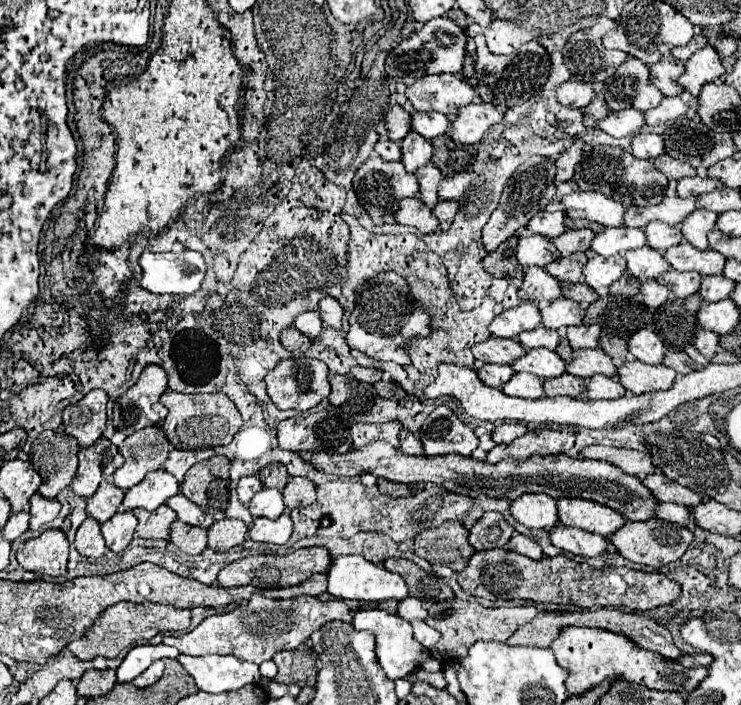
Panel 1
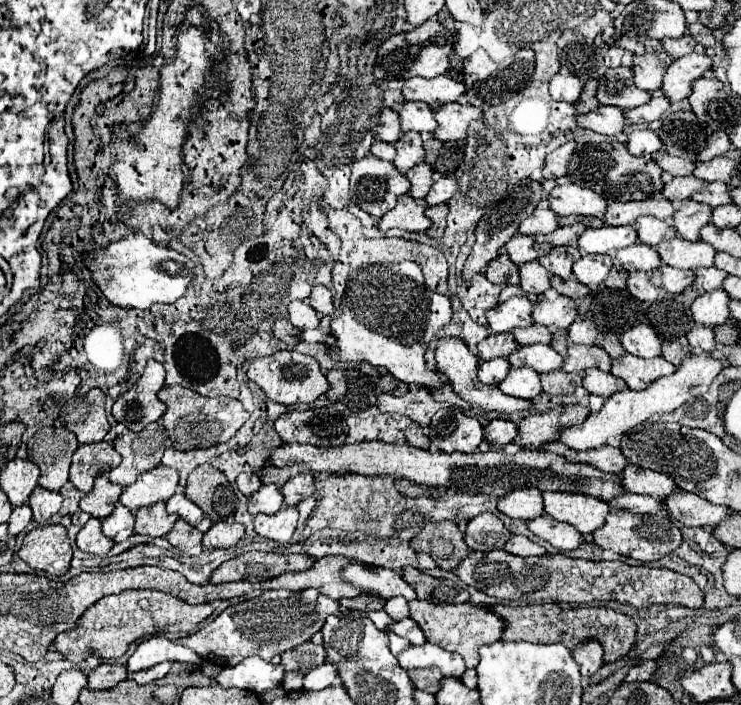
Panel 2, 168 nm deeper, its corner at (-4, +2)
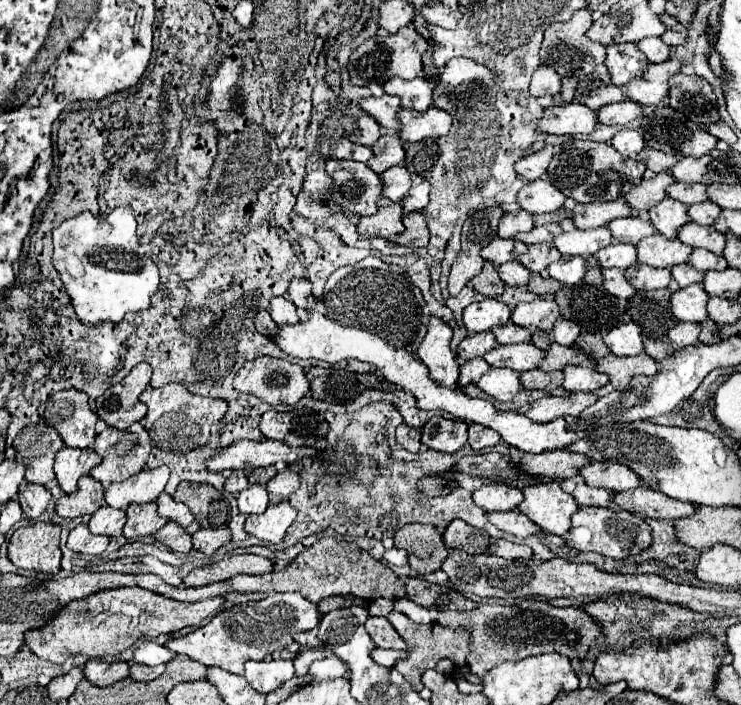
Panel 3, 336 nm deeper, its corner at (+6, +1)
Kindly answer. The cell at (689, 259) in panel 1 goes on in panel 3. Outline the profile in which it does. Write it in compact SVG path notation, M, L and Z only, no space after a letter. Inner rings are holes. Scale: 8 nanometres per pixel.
M652 234L648 238L642 238L636 244L636 250L638 250L638 260L642 264L656 268L672 268L676 264L688 262L692 246L682 244L678 238L668 240L660 234Z

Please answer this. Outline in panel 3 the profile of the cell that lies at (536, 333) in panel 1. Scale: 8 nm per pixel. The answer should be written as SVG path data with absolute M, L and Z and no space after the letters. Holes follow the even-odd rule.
M508 322L506 326L496 326L490 330L496 336L498 344L518 344L518 342L530 342L530 332L522 326L516 326Z

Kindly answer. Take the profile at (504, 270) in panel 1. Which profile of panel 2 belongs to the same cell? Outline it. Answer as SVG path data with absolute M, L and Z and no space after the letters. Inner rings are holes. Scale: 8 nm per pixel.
M500 253L496 259L490 261L490 265L486 267L486 277L492 283L512 283L518 285L520 277L518 277L518 265L514 265L508 257L508 253Z

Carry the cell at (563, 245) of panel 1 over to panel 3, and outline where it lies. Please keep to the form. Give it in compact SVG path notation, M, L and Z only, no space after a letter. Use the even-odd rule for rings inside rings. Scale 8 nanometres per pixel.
M534 226L530 232L524 232L524 234L516 234L514 240L520 240L524 244L538 244L538 242L548 242L552 240L554 234L552 234L552 228L550 226Z

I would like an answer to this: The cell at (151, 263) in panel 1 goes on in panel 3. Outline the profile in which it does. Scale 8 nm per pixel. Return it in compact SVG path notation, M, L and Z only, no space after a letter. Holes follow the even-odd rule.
M128 206L114 208L106 218L94 216L92 212L82 212L66 222L62 222L54 232L54 254L52 264L70 296L72 308L82 324L86 326L100 326L106 320L108 322L120 322L124 314L128 312L140 312L144 308L150 308L150 296L156 292L160 284L158 268L154 262L146 256L138 256L138 238L136 238L136 226L134 226L134 212Z

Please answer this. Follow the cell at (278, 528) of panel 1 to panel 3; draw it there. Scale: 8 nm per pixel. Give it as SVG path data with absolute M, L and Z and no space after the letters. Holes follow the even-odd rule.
M284 500L276 506L268 506L268 510L260 516L250 514L246 518L246 532L270 544L278 544L282 542L288 526L294 520L296 520L296 510L290 506L288 500Z

